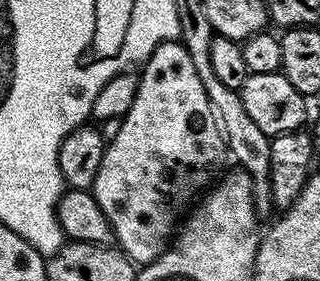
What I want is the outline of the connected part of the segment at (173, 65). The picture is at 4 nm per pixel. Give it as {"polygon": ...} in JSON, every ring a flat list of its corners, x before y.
{"polygon":[[178,41,157,45,157,49,153,49,151,56,142,64,137,97,133,97,133,106,130,107,129,113,123,115,121,129,118,130,117,137,114,137,112,141,106,144,101,157,101,169,97,169,95,183,89,188,91,194,95,196,97,205,101,205,105,217,111,222,114,242,132,263,136,265,151,263,162,251,167,250,173,236,176,234,177,228,180,226,181,220,184,218,185,212,196,202,200,192,220,174,219,166,223,163,223,155,225,159,223,134,217,129,217,121,213,117,213,109,209,105,209,97,205,97,205,85,201,85,201,77,197,77,197,68,193,66,189,53,183,48,183,44]]}

